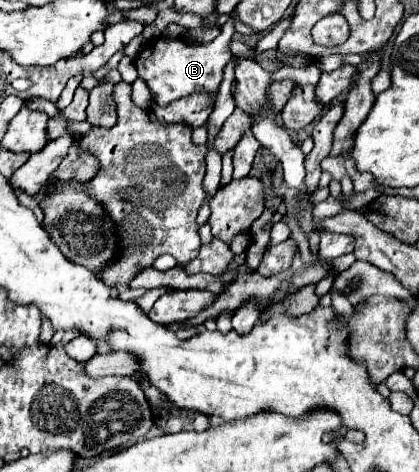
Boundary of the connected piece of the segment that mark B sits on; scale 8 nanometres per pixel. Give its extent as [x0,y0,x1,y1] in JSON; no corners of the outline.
[136,21,234,107]

